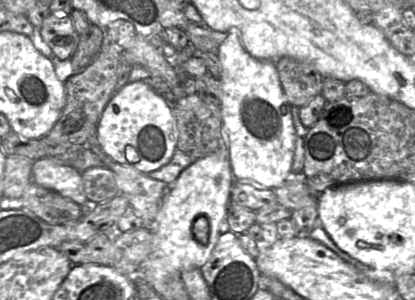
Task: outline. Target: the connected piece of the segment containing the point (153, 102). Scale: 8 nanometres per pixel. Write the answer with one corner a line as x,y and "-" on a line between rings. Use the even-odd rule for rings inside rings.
146,80
128,82
115,91
105,106
97,123
96,137
102,151
113,161
129,165
142,173
153,172
168,164
177,149
178,130
174,108
-
126,146
136,150
139,161
127,161

